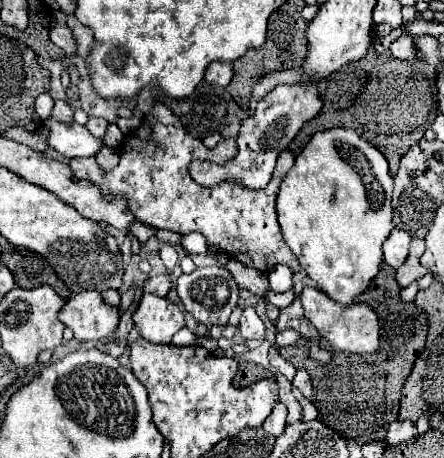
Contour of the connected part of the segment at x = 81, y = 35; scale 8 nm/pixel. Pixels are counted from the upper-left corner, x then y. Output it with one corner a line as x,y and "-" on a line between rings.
68,16
68,26
70,26
70,30
74,32
74,36
78,40
78,56
84,58
88,54
90,44
92,44
92,32
88,28
84,28
74,16

